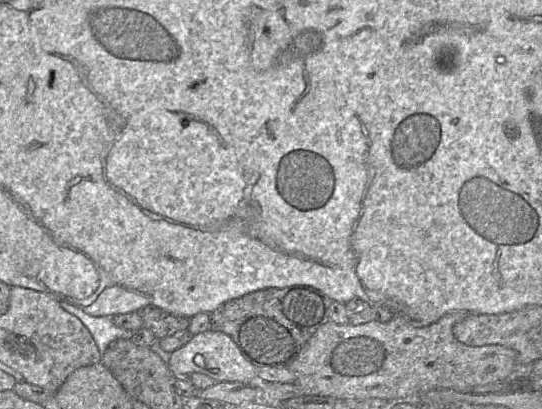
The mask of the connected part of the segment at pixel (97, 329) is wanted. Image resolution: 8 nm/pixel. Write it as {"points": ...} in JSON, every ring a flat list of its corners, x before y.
{"points":[[61,302,61,306,65,311,77,317,84,324,92,335,101,355,103,355,113,341,118,339,130,339,136,332,117,327,112,317,91,316,81,308,68,302]]}

